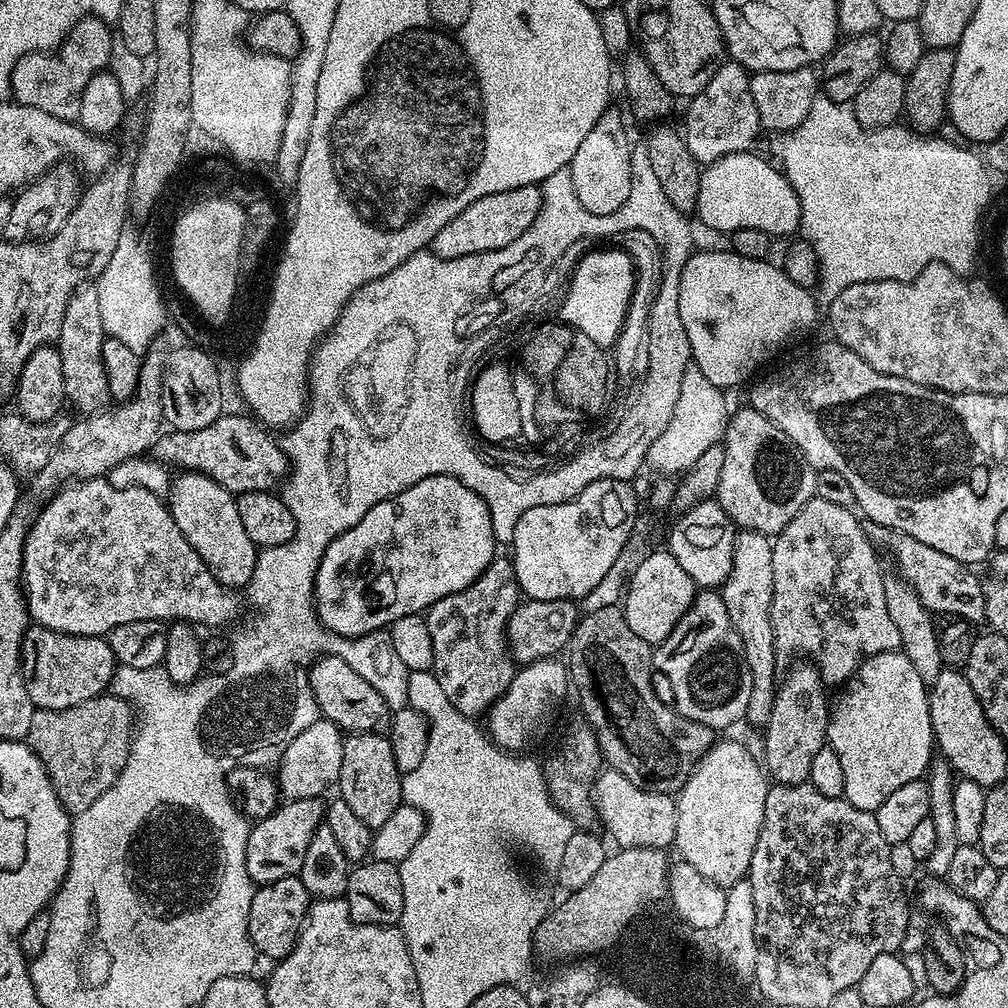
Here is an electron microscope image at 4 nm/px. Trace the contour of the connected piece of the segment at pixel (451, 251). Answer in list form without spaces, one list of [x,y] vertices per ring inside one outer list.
[[[535,183],[521,184],[519,188],[486,194],[475,200],[462,214],[458,214],[438,234],[430,245],[433,256],[439,260],[453,260],[483,252],[493,252],[510,246],[538,218],[544,207],[544,195]]]

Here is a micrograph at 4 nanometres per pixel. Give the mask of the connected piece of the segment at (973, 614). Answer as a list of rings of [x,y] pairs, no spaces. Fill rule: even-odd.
[[[869,523],[866,528],[866,533],[868,535],[868,539],[872,541],[873,545],[881,546],[880,544],[885,544],[886,547],[889,548],[890,551],[892,551],[892,556],[894,559],[896,559],[896,568],[895,571],[899,573],[899,575],[903,578],[904,581],[906,581],[907,584],[911,586],[913,590],[918,594],[918,598],[921,602],[925,604],[926,607],[928,607],[929,612],[933,614],[943,614],[945,617],[951,618],[954,616],[960,616],[964,620],[969,622],[978,622],[984,620],[984,589],[985,585],[983,583],[980,584],[980,580],[978,577],[975,576],[973,569],[969,567],[969,565],[963,564],[962,562],[958,562],[954,558],[950,558],[950,554],[942,554],[942,550],[934,550],[934,546],[926,546],[926,542],[918,542],[918,538],[910,538],[906,534],[902,534],[901,532],[893,532],[890,528],[884,528],[880,524],[873,524]]]

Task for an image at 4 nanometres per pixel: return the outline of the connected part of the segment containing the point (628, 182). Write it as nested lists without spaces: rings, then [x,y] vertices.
[[[611,112],[605,113],[599,122],[593,125],[590,134],[584,139],[583,144],[575,148],[570,165],[572,182],[587,215],[597,218],[609,216],[618,212],[622,205],[629,200],[630,186],[633,185],[632,150],[633,145],[628,138],[623,122],[618,115],[611,114]]]

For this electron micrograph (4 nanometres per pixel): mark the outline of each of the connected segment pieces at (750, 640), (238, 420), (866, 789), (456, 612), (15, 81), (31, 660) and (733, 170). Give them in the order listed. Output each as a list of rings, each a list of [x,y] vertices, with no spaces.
[[[741,531],[736,538],[734,546],[734,562],[732,573],[728,576],[727,582],[722,586],[724,605],[730,614],[730,622],[738,630],[744,647],[744,657],[748,663],[748,669],[752,675],[752,689],[750,690],[750,702],[746,713],[747,723],[767,725],[768,716],[772,713],[772,704],[776,701],[778,691],[778,680],[776,676],[776,634],[772,625],[772,595],[774,594],[774,566],[772,565],[773,541],[761,532]]]
[[[221,414],[214,422],[210,422],[210,426],[202,430],[169,431],[152,445],[151,455],[165,466],[177,464],[180,470],[201,472],[203,476],[209,476],[233,494],[275,489],[276,480],[283,481],[289,471],[287,457],[255,419],[244,416]]]
[[[903,651],[880,652],[876,656],[870,656],[859,668],[856,669],[854,675],[847,681],[844,693],[840,696],[840,701],[835,701],[834,707],[830,712],[828,721],[828,738],[827,743],[838,754],[838,758],[842,758],[842,778],[846,780],[846,790],[843,799],[850,801],[854,806],[858,806],[858,810],[866,810],[867,812],[875,812],[878,806],[882,806],[882,802],[886,802],[886,798],[890,798],[890,794],[894,794],[894,790],[898,790],[898,786],[906,786],[906,782],[914,782],[921,779],[929,771],[930,763],[933,761],[931,756],[934,754],[934,737],[932,734],[932,723],[930,722],[930,710],[928,709],[929,689],[922,682],[922,678],[918,678],[918,670],[914,670],[914,666],[904,656]]]
[[[500,554],[493,558],[490,566],[469,588],[463,588],[461,592],[455,592],[434,602],[426,610],[428,629],[434,642],[432,671],[438,678],[438,686],[446,690],[446,698],[462,715],[469,718],[477,718],[476,716],[480,715],[483,717],[497,701],[503,698],[512,684],[518,665],[513,660],[508,646],[508,623],[521,603],[520,583],[516,580],[516,571],[511,559],[507,555]]]
[[[86,16],[72,27],[68,39],[59,48],[50,52],[31,52],[21,58],[12,71],[10,92],[15,103],[46,110],[46,114],[65,122],[75,121],[80,114],[80,99],[86,82],[90,82],[95,72],[109,67],[114,32],[108,28],[111,28],[109,21]]]
[[[43,626],[29,627],[20,647],[20,672],[24,676],[26,694],[36,708],[66,710],[82,702],[103,696],[109,691],[112,678],[116,675],[118,661],[110,650],[107,639],[98,636],[71,636],[69,632],[56,632]]]
[[[749,150],[723,156],[701,171],[695,215],[716,232],[731,234],[740,228],[753,228],[773,238],[791,237],[791,232],[800,228],[800,199],[783,171],[754,153]]]

